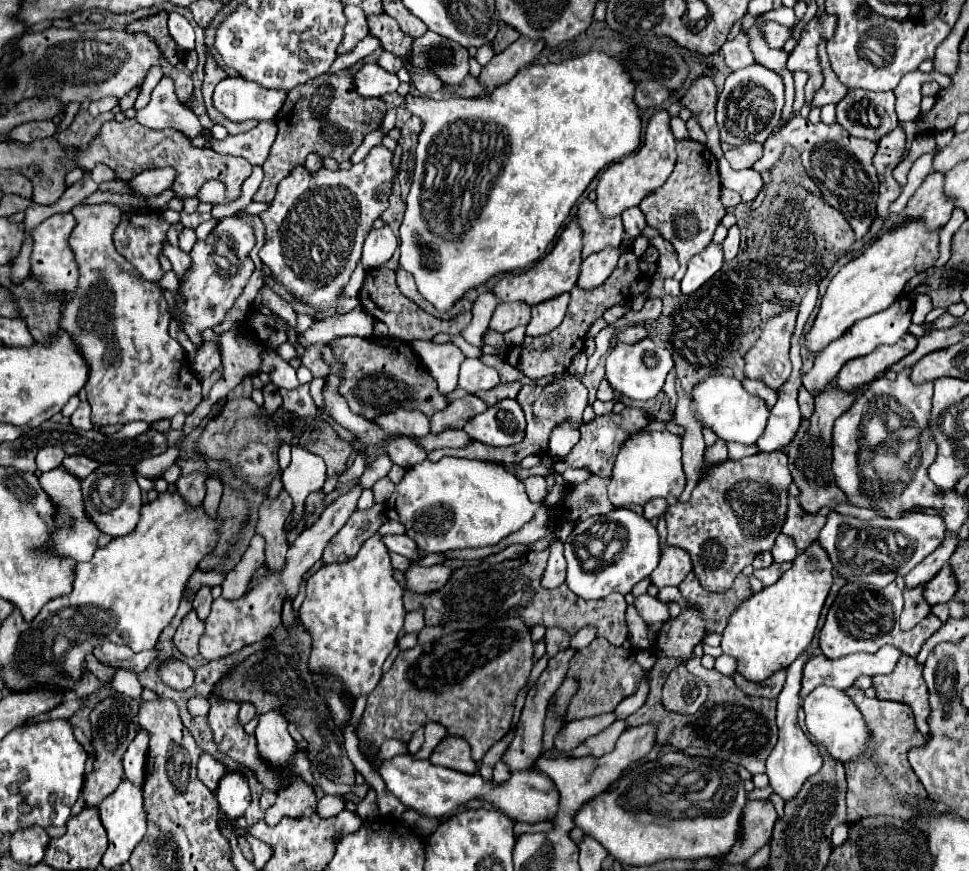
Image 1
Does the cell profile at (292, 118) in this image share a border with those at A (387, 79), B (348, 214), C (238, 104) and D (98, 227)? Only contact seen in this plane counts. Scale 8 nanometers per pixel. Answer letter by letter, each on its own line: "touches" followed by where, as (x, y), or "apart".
A: touches (357, 90)
B: touches (282, 179)
C: touches (281, 107)
D: apart

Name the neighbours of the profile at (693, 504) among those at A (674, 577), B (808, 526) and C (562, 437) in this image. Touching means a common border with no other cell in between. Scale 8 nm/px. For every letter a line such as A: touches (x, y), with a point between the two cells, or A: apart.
A: touches (685, 551)
B: touches (785, 514)
C: apart

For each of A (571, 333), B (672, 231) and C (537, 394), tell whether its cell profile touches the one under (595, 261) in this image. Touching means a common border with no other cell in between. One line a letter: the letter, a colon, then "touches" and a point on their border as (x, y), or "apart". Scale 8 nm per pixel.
A: touches (607, 276)
B: apart
C: apart

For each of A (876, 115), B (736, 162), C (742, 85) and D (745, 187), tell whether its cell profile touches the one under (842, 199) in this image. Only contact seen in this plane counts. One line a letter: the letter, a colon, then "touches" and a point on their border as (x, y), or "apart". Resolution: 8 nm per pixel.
A: touches (854, 135)
B: touches (760, 156)
C: touches (772, 132)
D: touches (761, 175)

